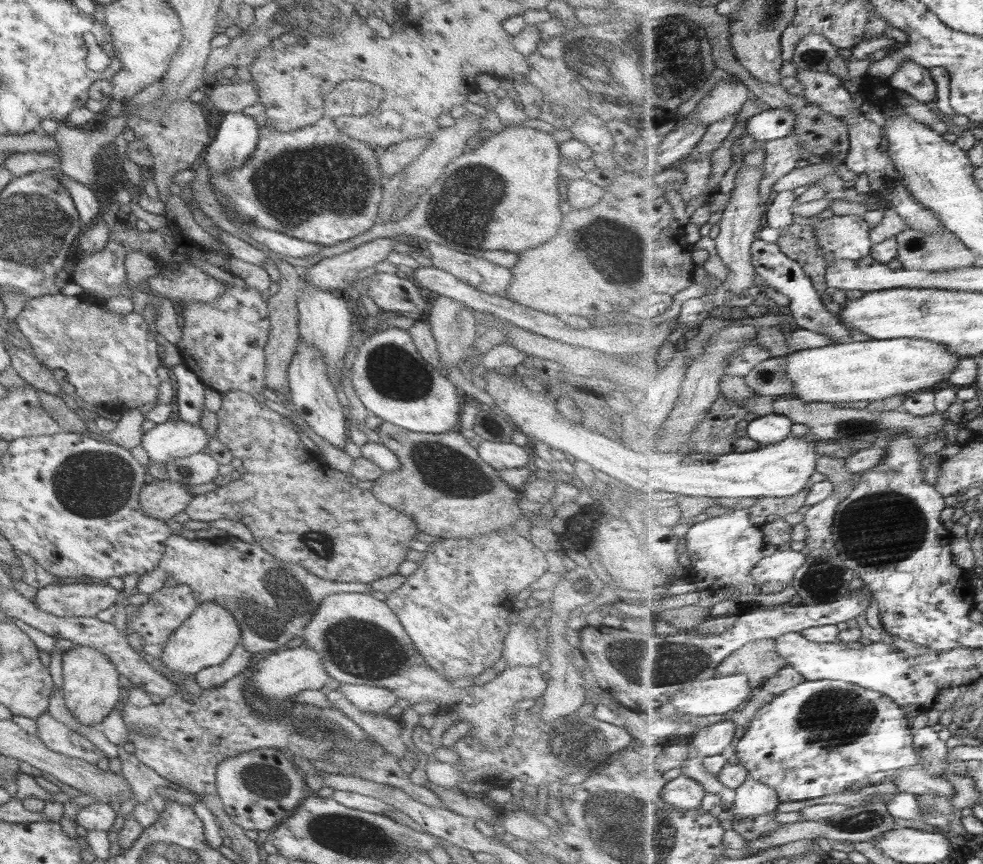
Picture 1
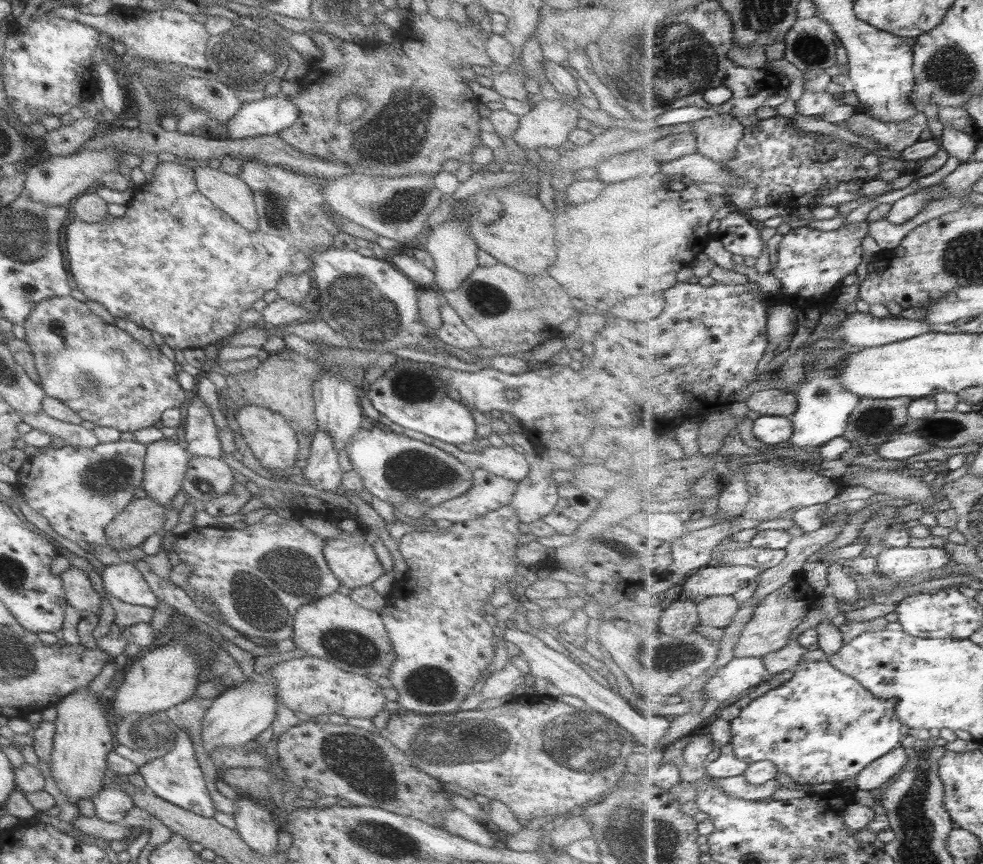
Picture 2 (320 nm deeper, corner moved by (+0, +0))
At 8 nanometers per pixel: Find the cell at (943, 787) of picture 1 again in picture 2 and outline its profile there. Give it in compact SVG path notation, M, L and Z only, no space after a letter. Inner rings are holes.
M899 747L888 755L874 760L865 771L855 776L856 787L860 790L871 791L885 786L891 778L899 776L908 764L909 752L906 748Z

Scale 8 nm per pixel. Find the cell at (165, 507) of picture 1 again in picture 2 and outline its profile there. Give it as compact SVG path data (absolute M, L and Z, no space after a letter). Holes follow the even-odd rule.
M149 497L134 498L125 505L104 528L104 539L112 550L127 550L139 546L150 534L161 530L167 508L155 504Z

